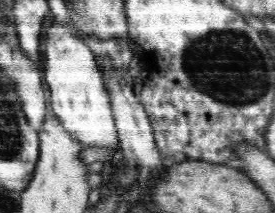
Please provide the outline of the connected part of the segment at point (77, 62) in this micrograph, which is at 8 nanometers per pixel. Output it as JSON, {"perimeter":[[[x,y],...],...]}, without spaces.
{"perimeter":[[[53,20],[51,27],[47,29],[44,39],[42,74],[50,91],[49,103],[63,130],[84,150],[117,147],[119,135],[95,54],[91,53],[87,45],[75,37],[75,34],[70,33],[56,20]]]}

